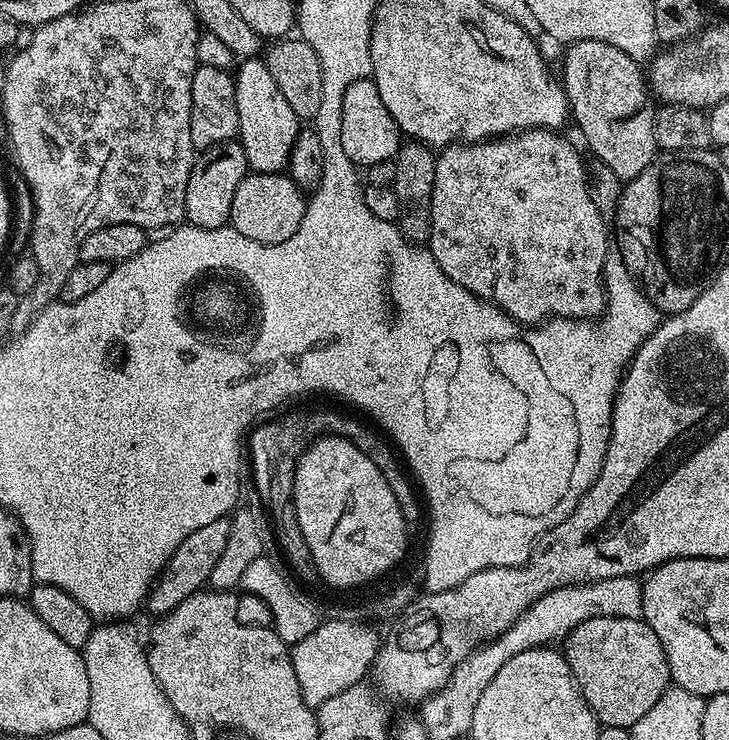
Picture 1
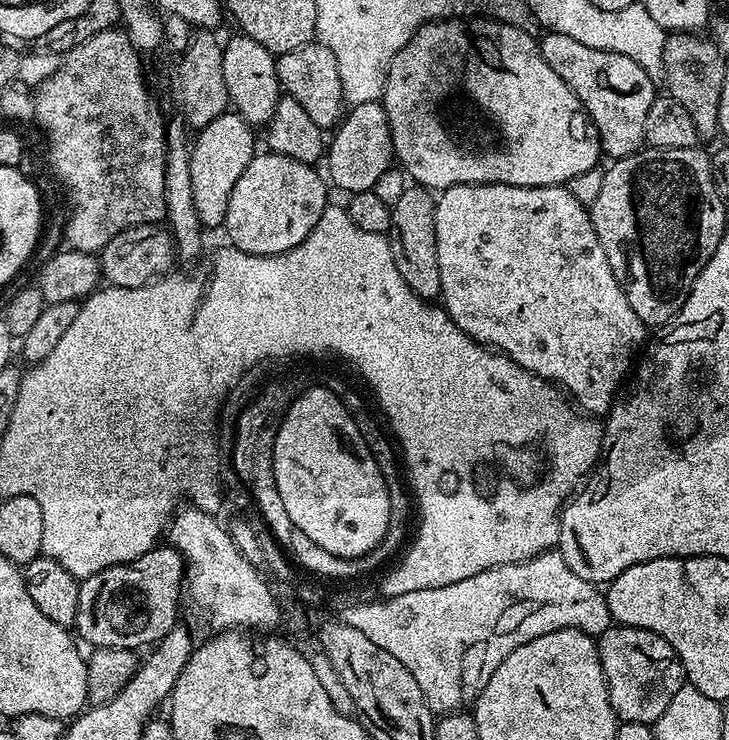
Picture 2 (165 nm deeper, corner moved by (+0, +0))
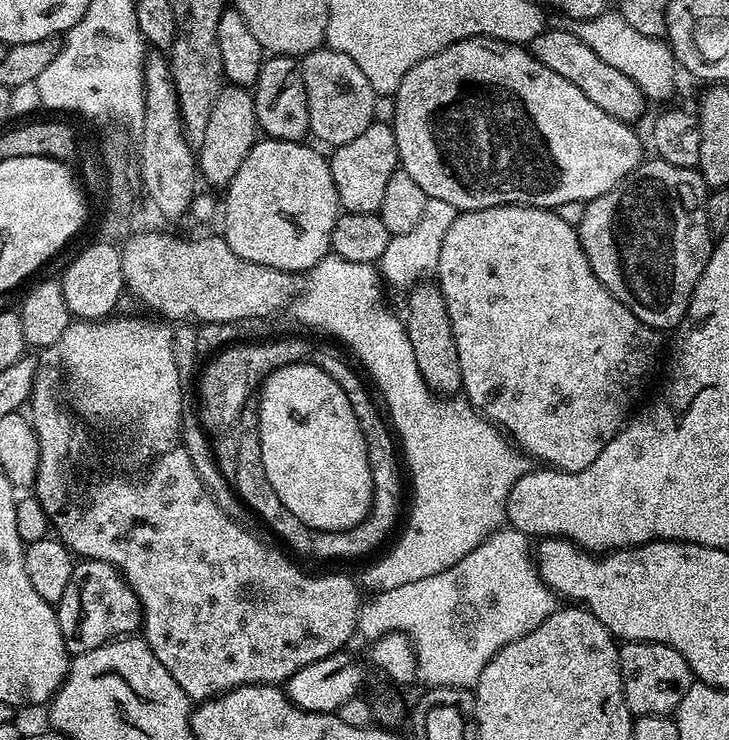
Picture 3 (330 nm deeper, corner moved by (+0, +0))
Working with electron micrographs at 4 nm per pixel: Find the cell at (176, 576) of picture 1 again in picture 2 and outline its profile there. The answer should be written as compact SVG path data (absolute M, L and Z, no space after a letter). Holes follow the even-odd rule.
M171 546L154 547L146 554L142 554L142 558L132 560L128 564L115 564L80 581L75 635L85 645L92 644L93 649L139 650L138 648L147 649L149 646L155 646L163 636L170 634L172 627L177 624L179 616L176 615L180 612L180 596L182 600L185 592L184 560L180 556L180 551Z

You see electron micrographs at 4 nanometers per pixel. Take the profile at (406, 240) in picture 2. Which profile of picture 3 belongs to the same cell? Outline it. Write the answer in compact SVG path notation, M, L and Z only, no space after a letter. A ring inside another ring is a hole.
M420 282L408 293L408 316L403 317L404 329L410 338L410 350L414 350L414 362L432 392L448 398L462 388L458 366L458 346L454 342L454 326L450 326L450 310L446 310L446 298L439 283Z

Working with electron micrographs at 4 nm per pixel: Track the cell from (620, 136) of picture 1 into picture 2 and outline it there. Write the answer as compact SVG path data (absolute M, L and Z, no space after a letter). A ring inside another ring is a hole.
M545 31L543 35L538 40L540 52L546 58L546 62L550 62L554 74L558 74L558 78L562 78L562 82L566 82L566 86L570 86L570 90L574 90L574 94L580 99L581 109L588 113L589 120L598 130L603 155L608 158L619 158L641 151L645 147L646 114L658 95L658 89L652 85L655 84L654 77L646 74L646 70L642 70L642 66L638 66L634 58L626 58L626 54L614 54L610 50L594 50L594 46L586 46L566 34Z

